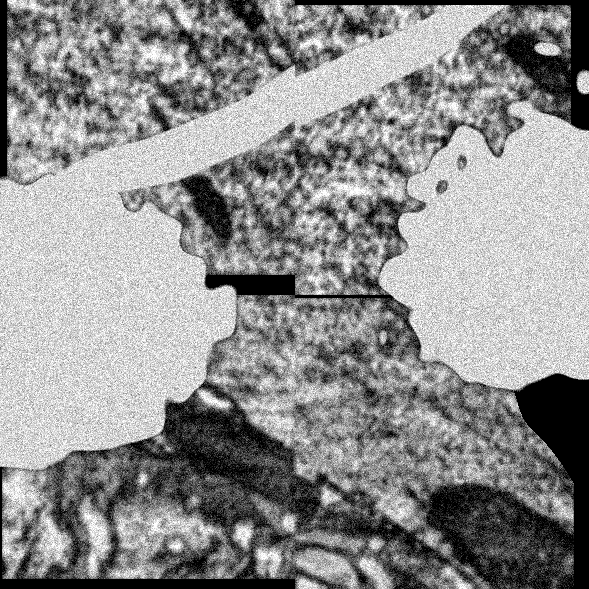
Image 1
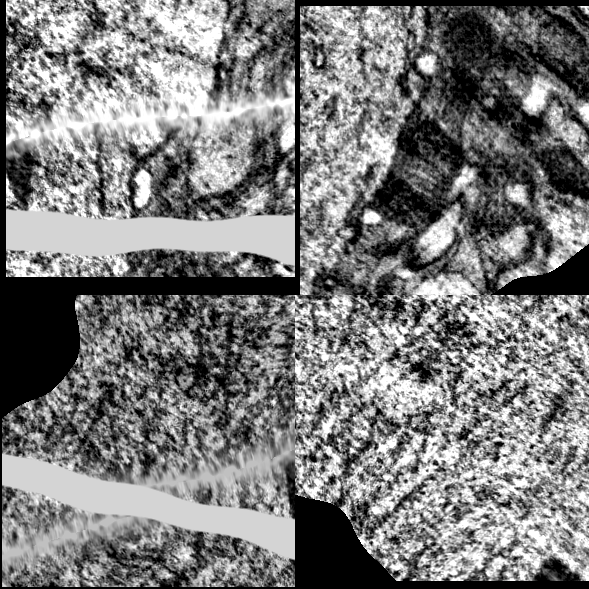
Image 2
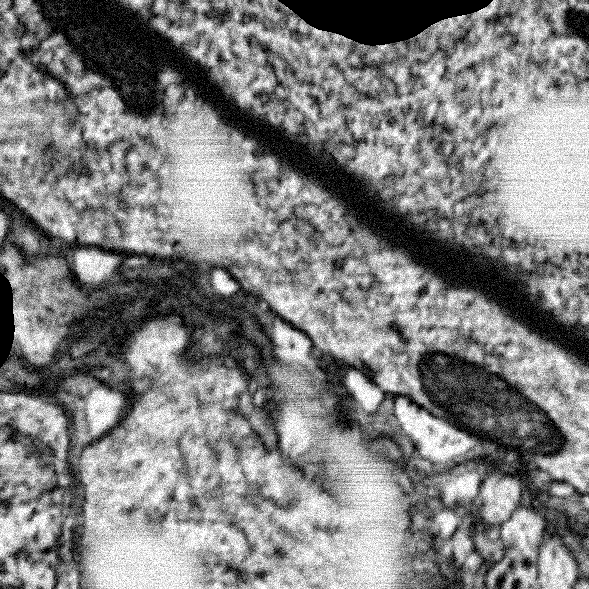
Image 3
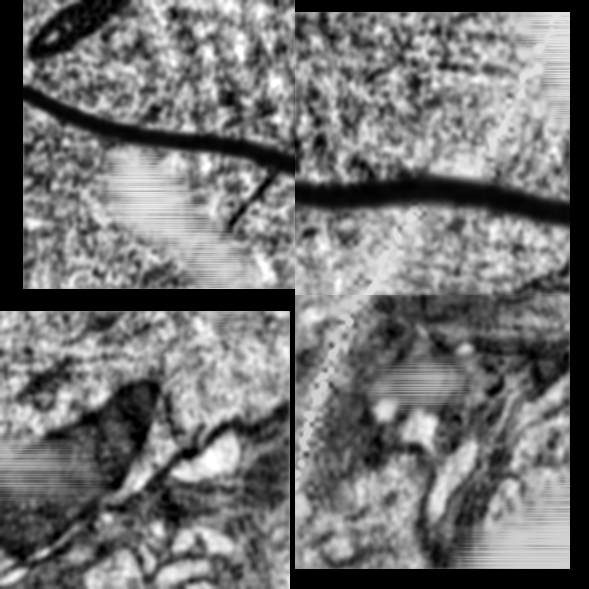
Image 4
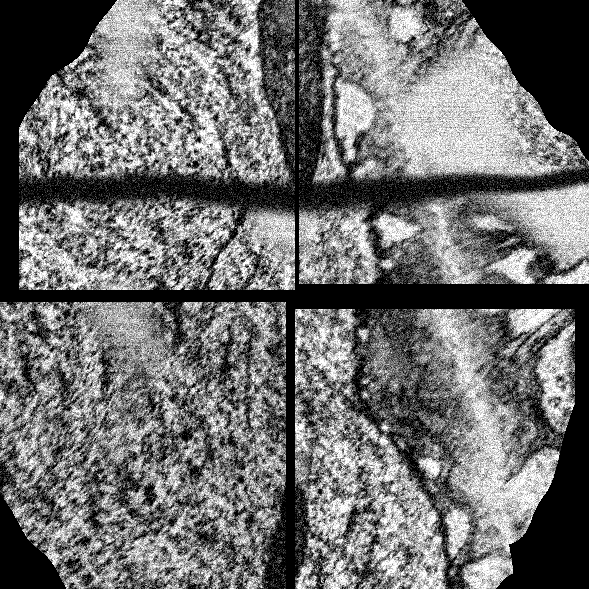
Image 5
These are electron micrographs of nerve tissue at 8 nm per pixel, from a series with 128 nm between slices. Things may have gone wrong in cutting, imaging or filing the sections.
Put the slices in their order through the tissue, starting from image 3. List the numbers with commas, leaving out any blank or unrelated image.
3, 5, 4, 1, 2

